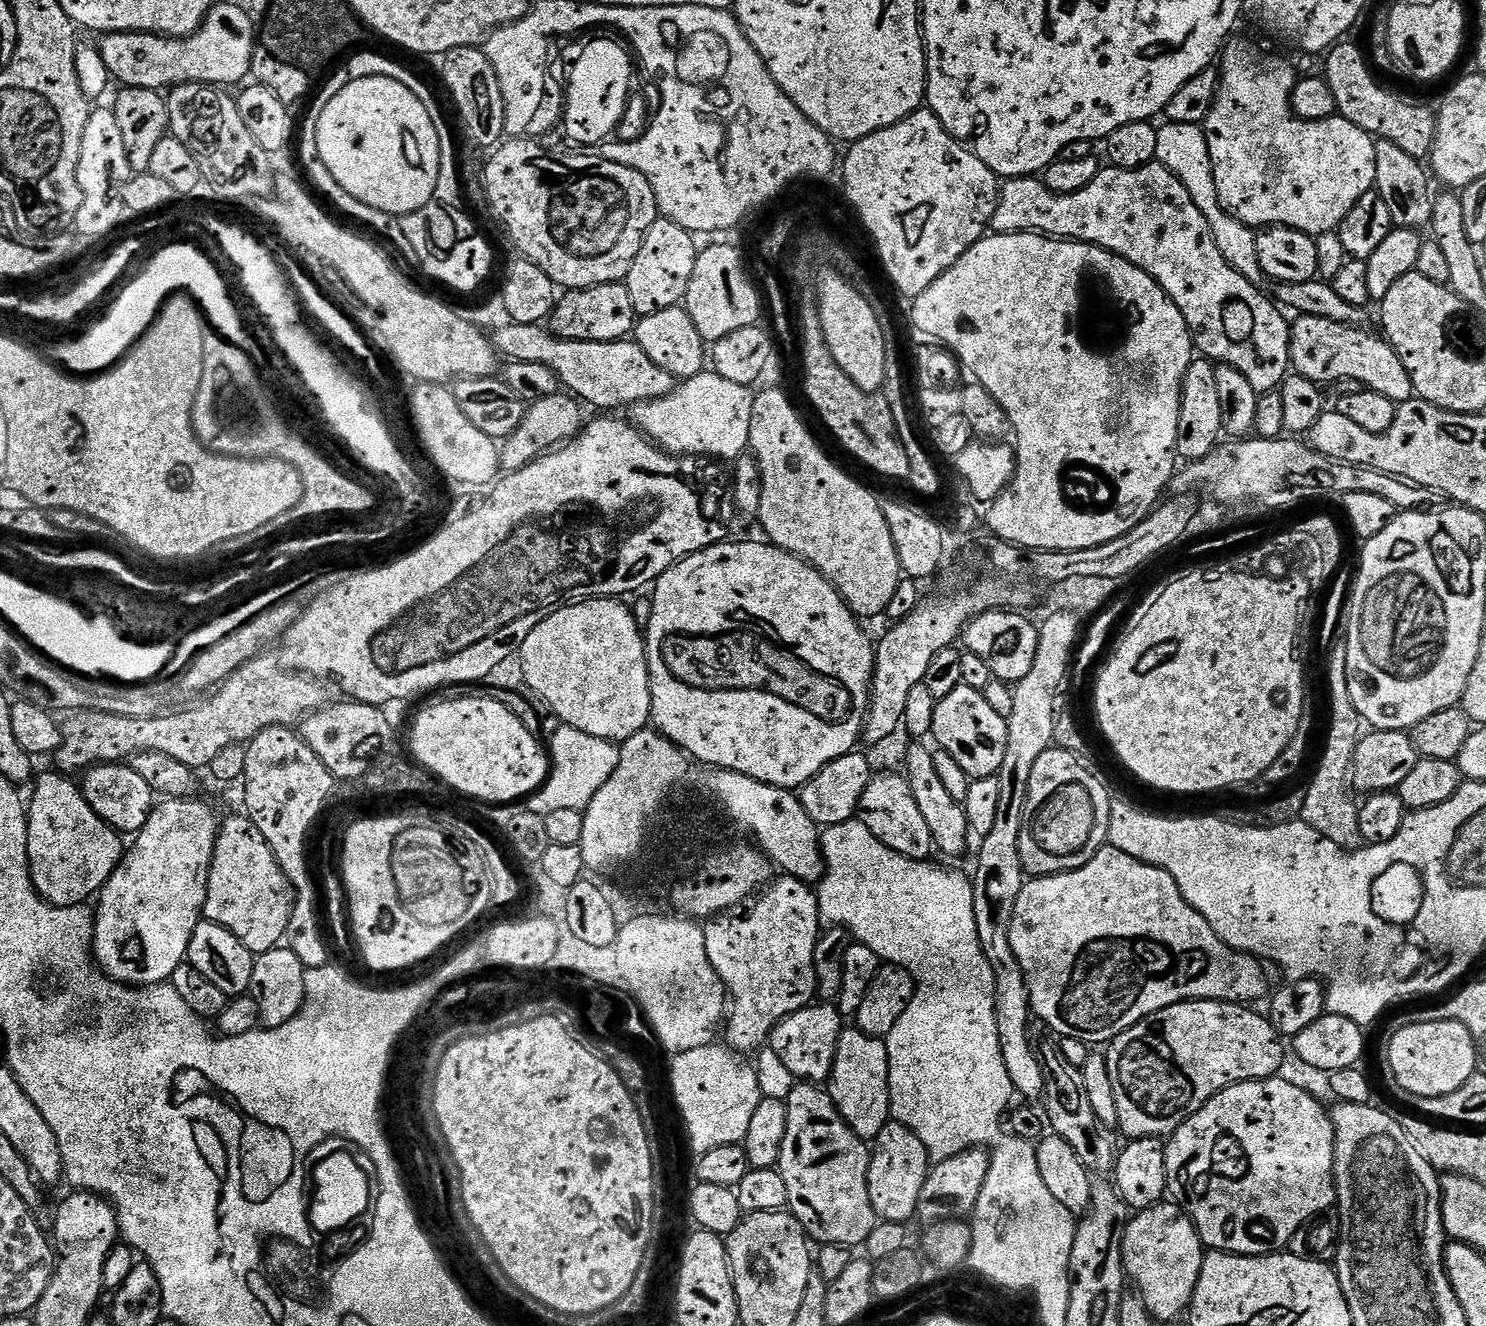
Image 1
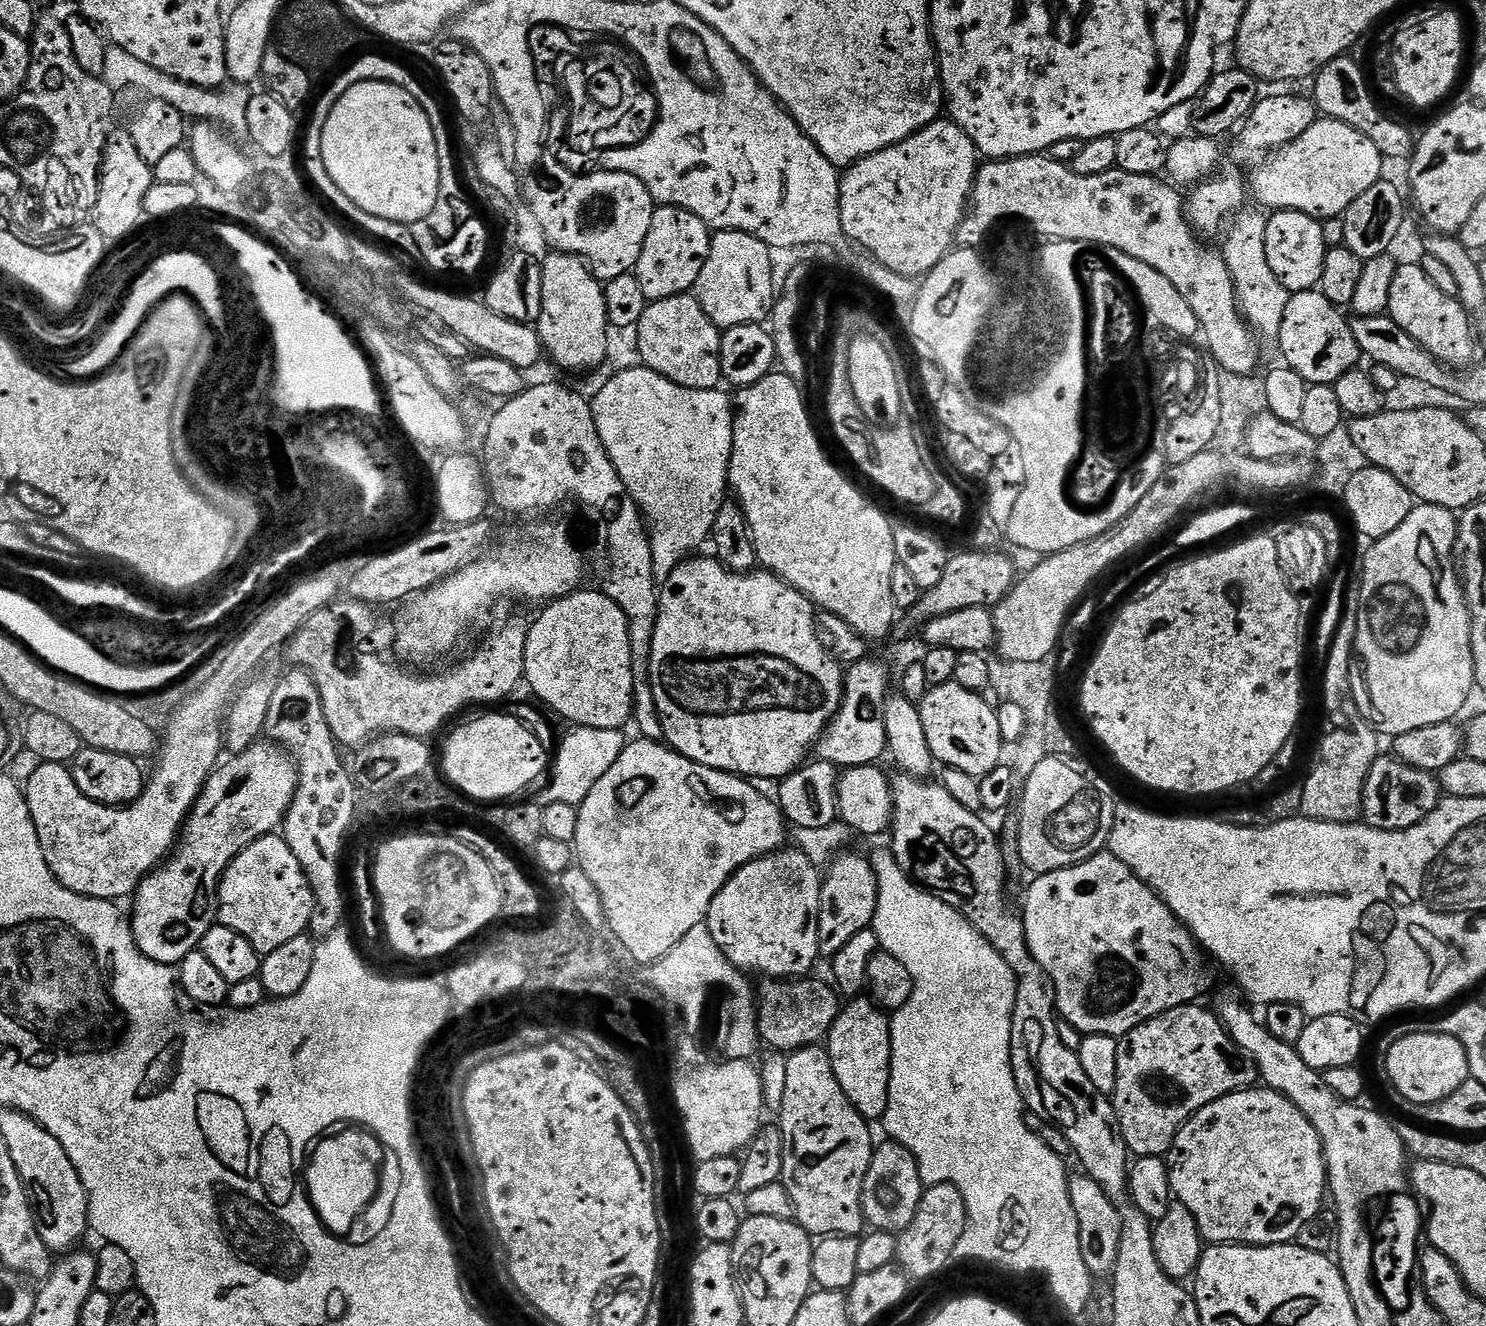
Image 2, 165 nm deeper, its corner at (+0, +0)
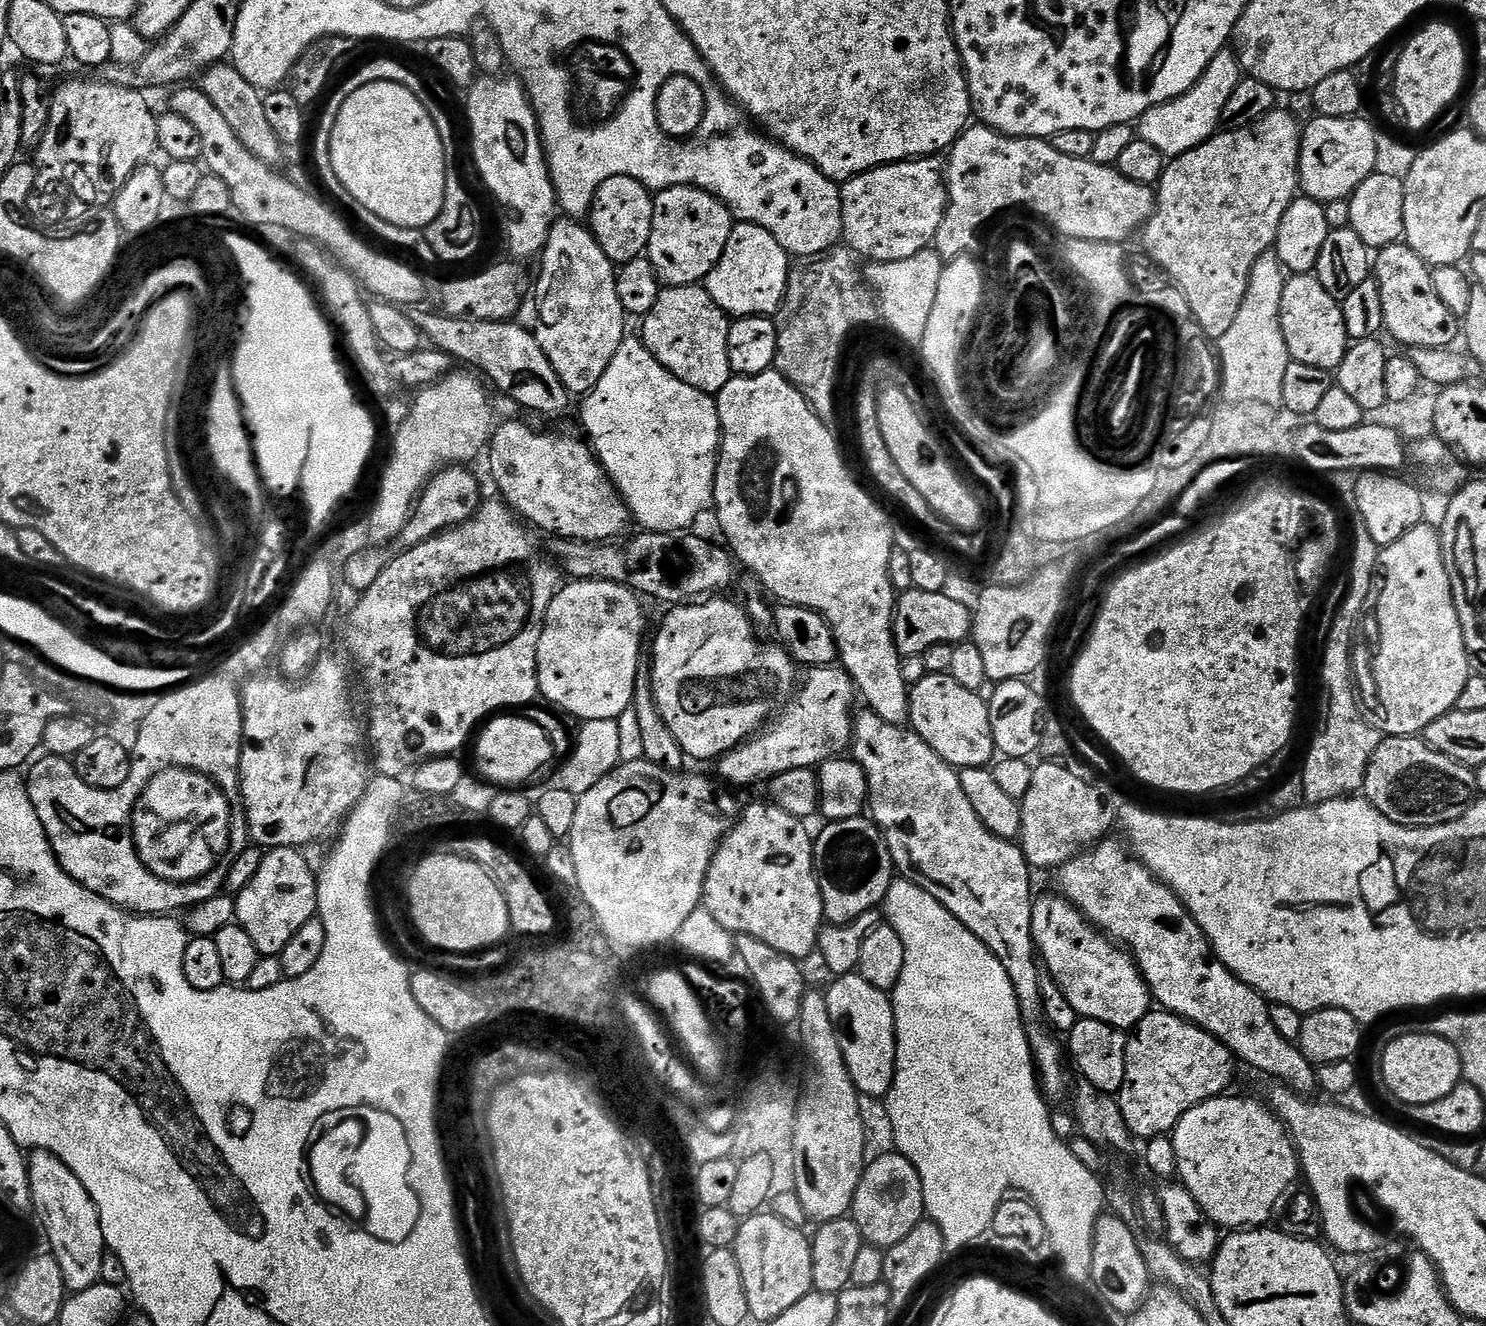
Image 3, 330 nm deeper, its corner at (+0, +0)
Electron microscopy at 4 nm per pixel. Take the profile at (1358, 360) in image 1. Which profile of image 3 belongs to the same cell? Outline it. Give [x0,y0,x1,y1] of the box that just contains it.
[1280,274,1350,372]

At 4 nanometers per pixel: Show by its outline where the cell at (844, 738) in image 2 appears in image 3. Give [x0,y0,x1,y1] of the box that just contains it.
[719,666,858,785]

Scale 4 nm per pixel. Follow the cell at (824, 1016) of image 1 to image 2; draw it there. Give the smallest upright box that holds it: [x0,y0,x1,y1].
[762,978,842,1054]

